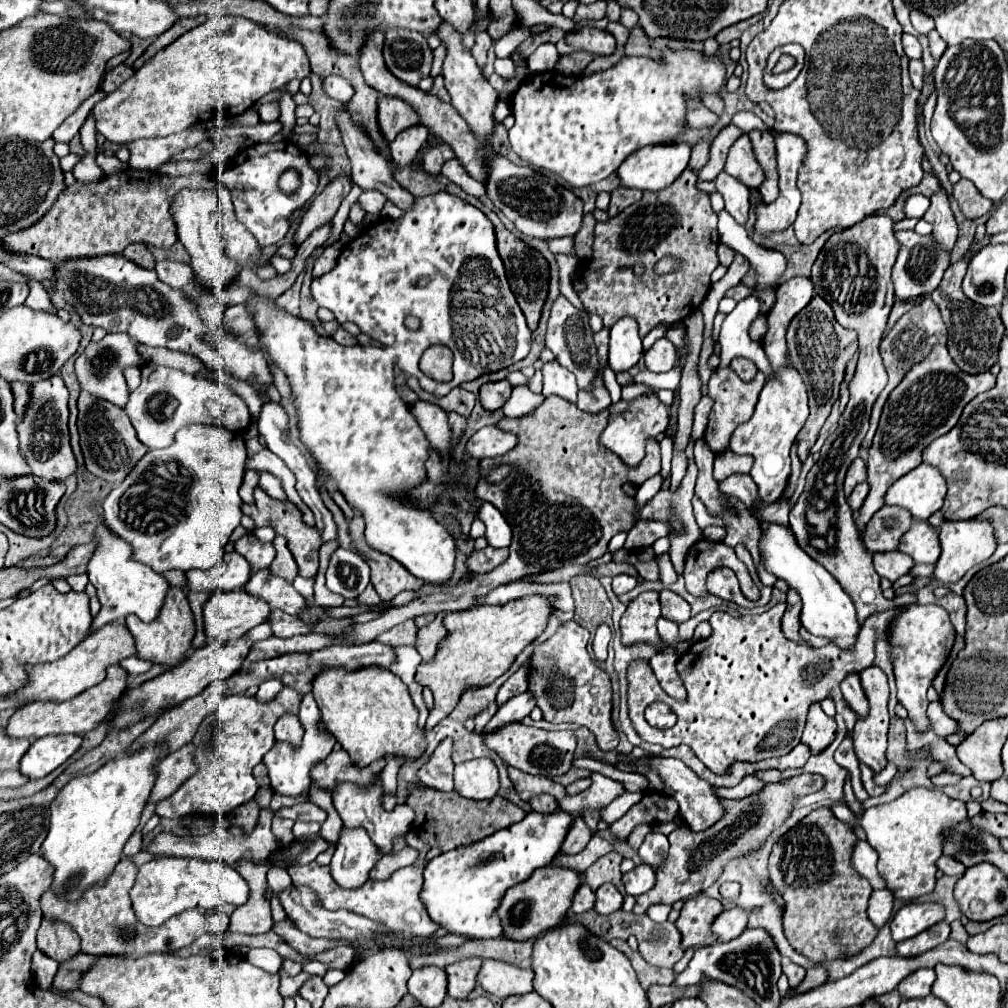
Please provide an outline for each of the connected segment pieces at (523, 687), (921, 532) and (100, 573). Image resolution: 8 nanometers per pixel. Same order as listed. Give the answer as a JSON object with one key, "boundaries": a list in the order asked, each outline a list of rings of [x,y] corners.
{"boundaries":[[[[523,665],[517,673],[513,673],[505,683],[503,687],[499,689],[497,693],[497,707],[501,707],[501,703],[507,703],[513,695],[519,695],[519,693],[525,693],[527,691],[527,667]]],[[[915,519],[911,529],[901,537],[899,551],[911,555],[915,563],[935,563],[941,555],[937,529],[927,521]]],[[[105,523],[99,525],[95,539],[99,541],[99,547],[89,561],[89,581],[97,587],[97,599],[101,603],[101,611],[93,619],[93,631],[103,627],[105,623],[123,621],[127,615],[137,615],[145,623],[155,621],[165,603],[169,581],[163,575],[157,575],[151,567],[133,561],[129,543],[121,543],[121,539],[113,535],[105,527]]]]}

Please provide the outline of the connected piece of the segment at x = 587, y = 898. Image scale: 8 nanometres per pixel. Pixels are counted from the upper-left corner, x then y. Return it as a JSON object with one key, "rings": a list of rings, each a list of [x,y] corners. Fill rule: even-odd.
{"rings":[[[583,883],[583,885],[577,889],[575,897],[573,897],[573,907],[571,907],[571,911],[573,911],[575,915],[585,913],[585,911],[593,909],[593,903],[595,903],[595,893],[589,889],[587,883]]]}

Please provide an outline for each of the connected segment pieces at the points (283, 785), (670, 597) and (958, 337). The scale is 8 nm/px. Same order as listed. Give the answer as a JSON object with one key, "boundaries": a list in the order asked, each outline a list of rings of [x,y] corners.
{"boundaries":[[[[311,693],[303,697],[303,703],[300,705],[298,717],[301,725],[303,725],[303,729],[305,729],[301,747],[289,747],[287,743],[275,743],[275,747],[263,759],[263,763],[269,769],[271,789],[275,793],[279,793],[279,795],[291,795],[291,797],[297,797],[297,795],[303,795],[303,793],[309,791],[309,769],[315,763],[323,761],[331,753],[331,749],[335,745],[333,735],[329,735],[327,731],[319,729],[319,721],[321,721],[319,707],[317,707],[317,703],[315,703],[315,699],[313,699]]],[[[663,589],[661,591],[661,615],[673,623],[685,623],[691,617],[691,607],[677,593]]],[[[961,259],[959,263],[953,263],[945,275],[941,285],[937,287],[937,291],[931,295],[931,299],[939,305],[941,317],[947,325],[947,349],[949,355],[953,357],[953,361],[965,371],[965,373],[983,373],[989,371],[995,361],[997,361],[997,351],[1001,345],[1001,339],[1005,335],[1005,327],[1001,325],[1001,317],[999,311],[995,307],[981,307],[977,303],[973,303],[971,299],[967,299],[961,291],[961,279],[965,277],[965,269],[967,269],[967,259]]]]}

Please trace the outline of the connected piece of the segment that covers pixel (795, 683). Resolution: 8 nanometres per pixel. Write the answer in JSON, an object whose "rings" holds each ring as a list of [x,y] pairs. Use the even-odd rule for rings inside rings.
{"rings":[[[779,603],[761,615],[743,617],[731,617],[725,611],[715,611],[709,619],[713,635],[697,641],[677,663],[677,671],[683,675],[687,687],[685,701],[663,693],[649,661],[633,661],[627,671],[629,715],[639,737],[649,743],[659,743],[663,749],[671,749],[681,743],[689,745],[711,771],[723,775],[735,761],[755,763],[787,755],[799,745],[809,707],[813,703],[821,703],[829,695],[835,695],[837,713],[851,715],[839,683],[845,675],[861,673],[873,663],[873,643],[877,639],[887,639],[885,631],[897,615],[897,609],[871,615],[857,635],[853,653],[849,653],[831,643],[821,649],[813,649],[803,643],[789,641],[781,631],[785,607],[785,603]],[[653,701],[663,701],[677,713],[679,723],[673,729],[655,729],[645,721],[643,713]]]}

